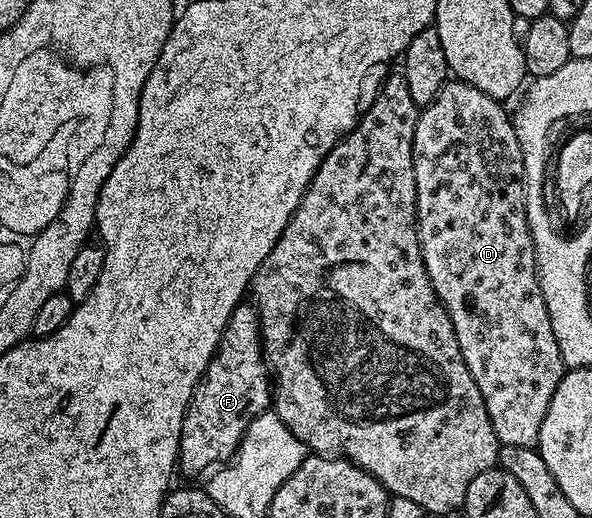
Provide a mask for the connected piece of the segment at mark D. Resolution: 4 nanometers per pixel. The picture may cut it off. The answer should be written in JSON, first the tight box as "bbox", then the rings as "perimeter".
{"bbox":[413,81,567,447],"perimeter":[[[449,81],[426,107],[420,108],[413,138],[413,164],[417,186],[417,236],[421,242],[423,261],[427,265],[431,285],[451,317],[451,325],[455,329],[455,337],[459,341],[463,361],[467,361],[467,369],[471,369],[471,377],[475,377],[475,385],[479,385],[479,393],[483,393],[483,401],[487,405],[487,417],[491,417],[491,425],[497,434],[498,444],[537,447],[539,429],[543,425],[543,417],[547,417],[547,405],[551,405],[551,397],[555,397],[555,389],[567,368],[559,353],[559,341],[555,341],[555,333],[551,329],[547,301],[543,301],[537,276],[535,245],[531,241],[531,229],[527,225],[523,153],[519,149],[519,137],[513,128],[510,112],[505,112],[501,107],[504,106],[498,100],[483,93],[475,85]]]}

